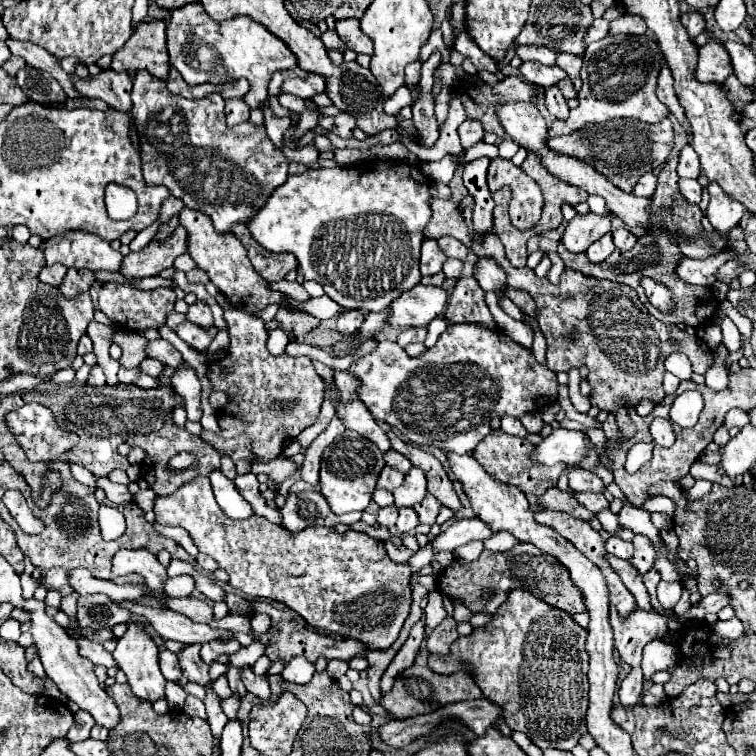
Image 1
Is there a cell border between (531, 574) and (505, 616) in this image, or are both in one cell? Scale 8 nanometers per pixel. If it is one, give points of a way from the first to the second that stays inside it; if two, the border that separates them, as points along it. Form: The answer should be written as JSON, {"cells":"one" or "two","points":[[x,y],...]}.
{"cells":"two","points":[[493,615],[507,601],[509,594],[516,589],[526,590],[533,594],[535,598],[539,598],[539,600],[546,602],[549,606],[557,608]]}

